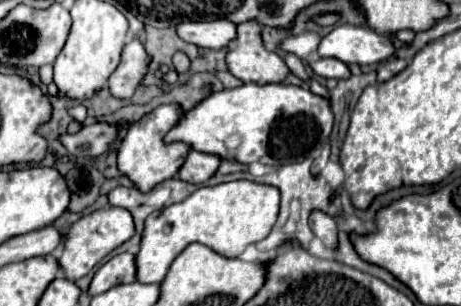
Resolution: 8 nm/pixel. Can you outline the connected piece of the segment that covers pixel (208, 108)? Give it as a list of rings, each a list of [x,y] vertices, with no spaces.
[[[245,83],[235,89],[207,95],[193,111],[183,115],[179,125],[167,133],[165,141],[183,141],[195,151],[227,159],[231,157],[229,139],[239,137],[241,143],[233,149],[233,159],[245,165],[261,161],[271,167],[281,167],[303,161],[309,151],[321,147],[331,137],[331,131],[333,111],[325,97],[297,85]]]

